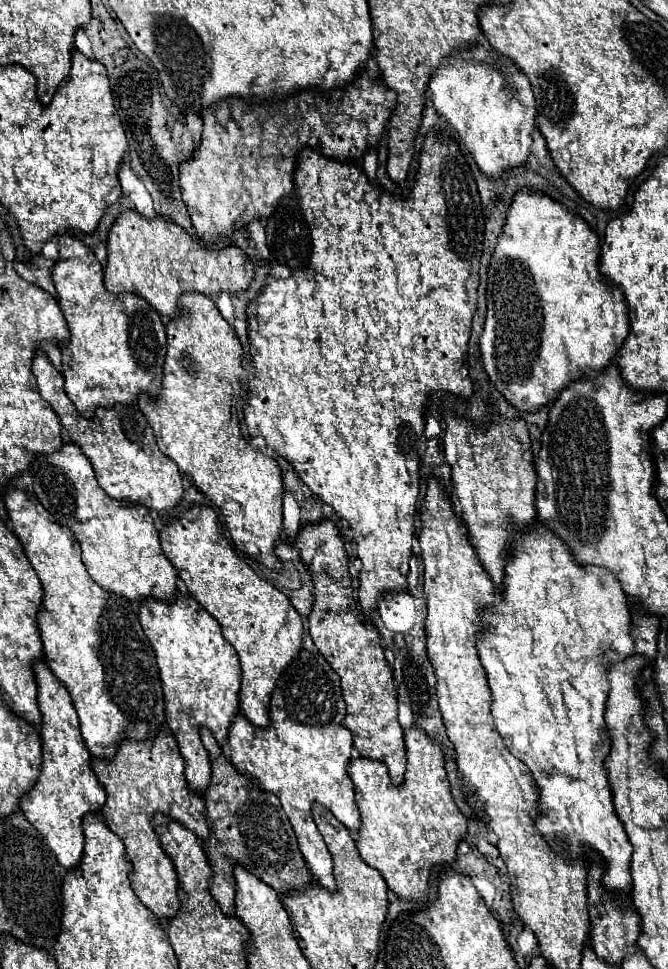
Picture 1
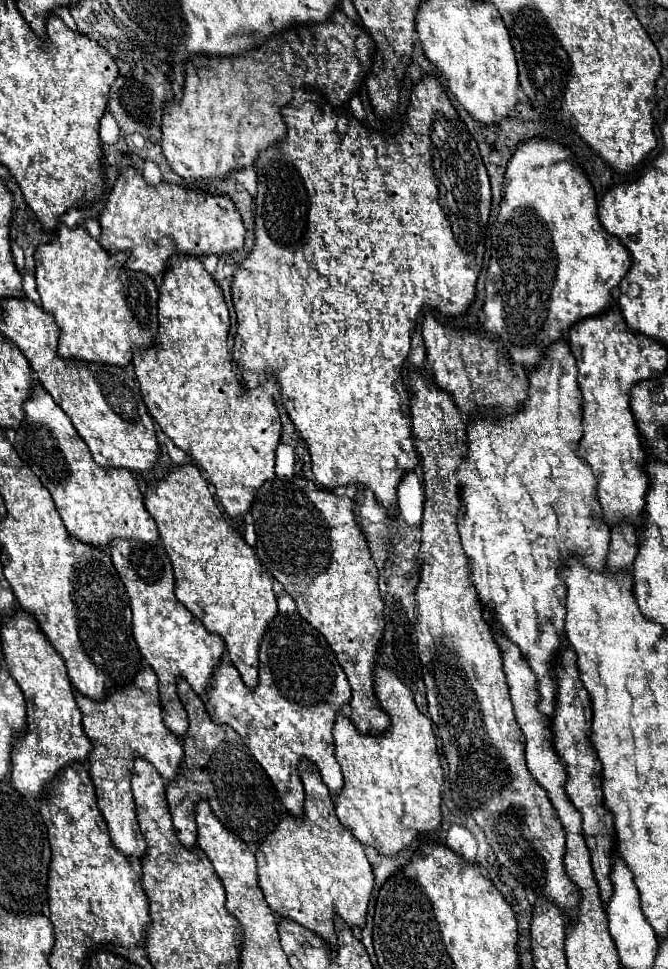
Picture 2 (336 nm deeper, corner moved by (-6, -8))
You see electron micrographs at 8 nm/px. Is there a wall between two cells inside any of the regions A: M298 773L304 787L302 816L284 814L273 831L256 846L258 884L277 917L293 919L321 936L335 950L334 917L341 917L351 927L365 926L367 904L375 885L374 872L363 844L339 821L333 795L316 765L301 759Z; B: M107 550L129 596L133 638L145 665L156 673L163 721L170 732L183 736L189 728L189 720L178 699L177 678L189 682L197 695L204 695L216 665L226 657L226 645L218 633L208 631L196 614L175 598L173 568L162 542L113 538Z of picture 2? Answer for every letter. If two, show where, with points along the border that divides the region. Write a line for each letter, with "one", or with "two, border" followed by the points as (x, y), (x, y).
A: one
B: one

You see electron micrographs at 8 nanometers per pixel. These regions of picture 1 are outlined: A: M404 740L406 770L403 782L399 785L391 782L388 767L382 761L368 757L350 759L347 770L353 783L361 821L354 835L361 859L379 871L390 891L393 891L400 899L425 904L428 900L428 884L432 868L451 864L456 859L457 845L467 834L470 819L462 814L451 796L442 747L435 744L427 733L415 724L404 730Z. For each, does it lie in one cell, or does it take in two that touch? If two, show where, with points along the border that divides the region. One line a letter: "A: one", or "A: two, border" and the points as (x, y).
A: one

